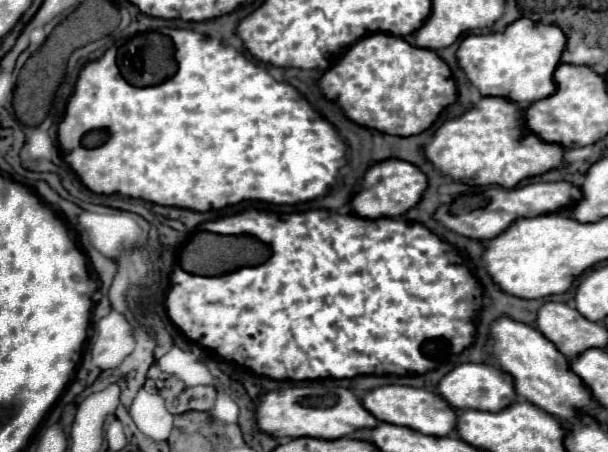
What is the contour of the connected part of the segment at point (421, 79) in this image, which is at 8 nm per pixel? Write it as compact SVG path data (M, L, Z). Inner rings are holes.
M381 32L355 42L347 54L321 76L319 86L353 122L397 136L425 132L437 120L441 110L459 96L451 70L437 52L417 48L401 36Z

